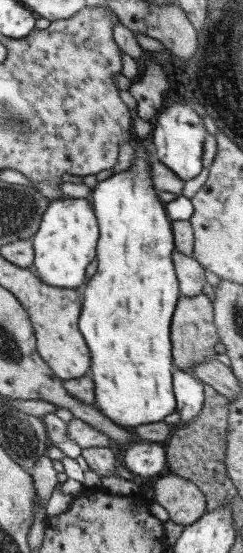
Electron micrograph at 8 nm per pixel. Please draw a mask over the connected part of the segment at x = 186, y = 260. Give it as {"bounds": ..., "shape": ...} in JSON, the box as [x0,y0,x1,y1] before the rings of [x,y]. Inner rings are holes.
{"bounds":[172,249,205,297],"shape":[[[174,249],[172,260],[179,280],[180,293],[187,297],[197,297],[203,293],[205,268],[193,257]]]}

